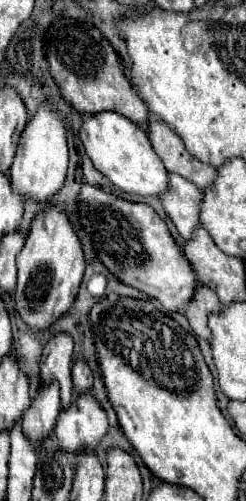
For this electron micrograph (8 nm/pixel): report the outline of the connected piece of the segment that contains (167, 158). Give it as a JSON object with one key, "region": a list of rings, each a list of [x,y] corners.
{"region":[[[155,116],[149,118],[147,138],[149,138],[155,154],[161,158],[163,166],[167,168],[167,172],[175,172],[175,174],[187,178],[201,190],[207,188],[209,182],[213,182],[215,168],[209,164],[203,164],[195,156],[191,156],[185,150],[179,136],[169,126],[159,122]]]}

